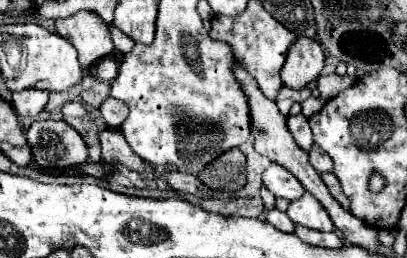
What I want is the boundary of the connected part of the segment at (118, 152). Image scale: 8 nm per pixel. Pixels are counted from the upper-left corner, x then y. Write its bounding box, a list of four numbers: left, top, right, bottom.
[100,129,154,179]

